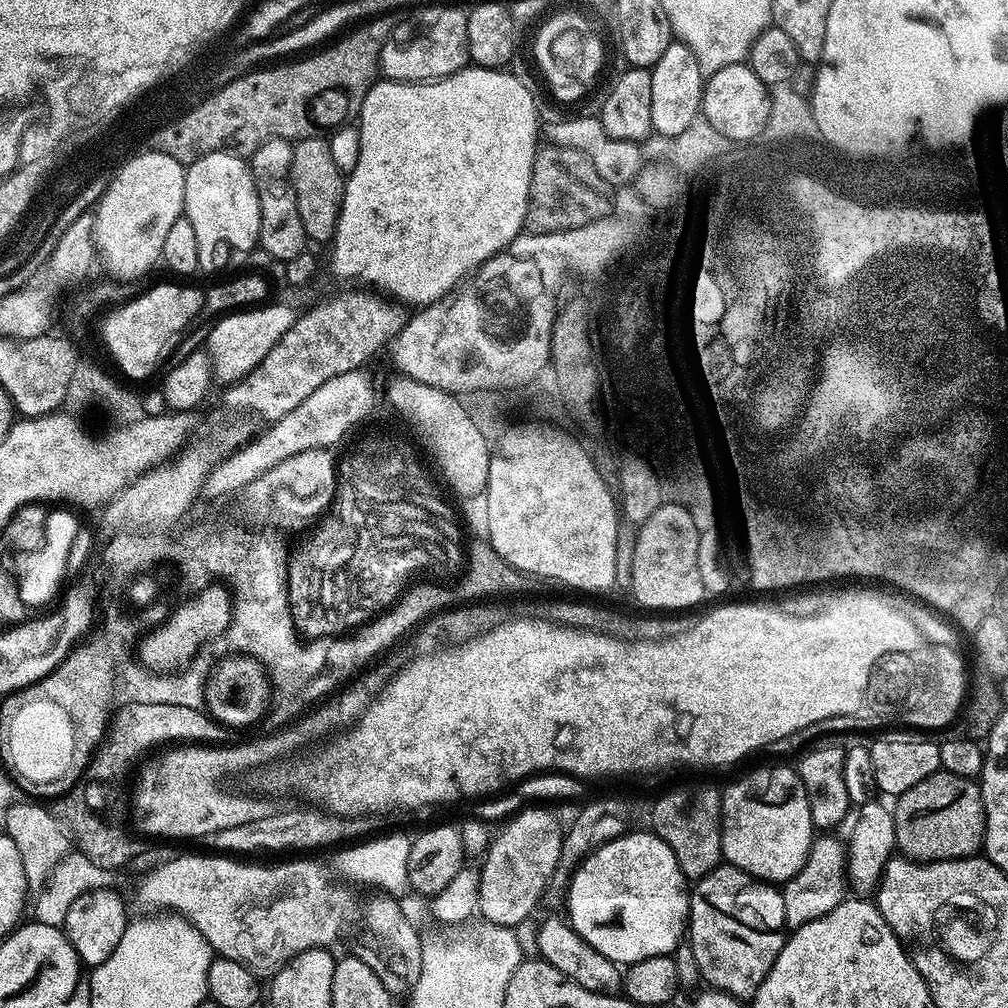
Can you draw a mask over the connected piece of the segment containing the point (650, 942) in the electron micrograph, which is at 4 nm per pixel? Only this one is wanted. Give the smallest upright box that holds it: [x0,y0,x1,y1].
[567,830,690,966]

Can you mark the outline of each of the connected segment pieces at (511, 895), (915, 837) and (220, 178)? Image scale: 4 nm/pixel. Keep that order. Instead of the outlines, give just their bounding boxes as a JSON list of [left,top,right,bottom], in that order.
[[478,806,564,929],[892,770,984,864],[182,150,260,265]]

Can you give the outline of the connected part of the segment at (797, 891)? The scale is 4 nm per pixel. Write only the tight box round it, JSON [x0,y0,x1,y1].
[782,835,846,929]

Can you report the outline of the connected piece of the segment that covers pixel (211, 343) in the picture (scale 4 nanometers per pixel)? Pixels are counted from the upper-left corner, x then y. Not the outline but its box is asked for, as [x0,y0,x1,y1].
[208,303,294,386]

